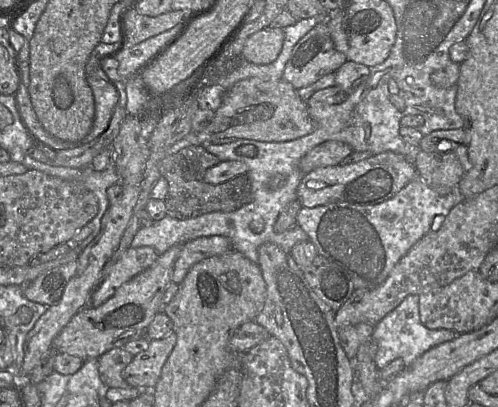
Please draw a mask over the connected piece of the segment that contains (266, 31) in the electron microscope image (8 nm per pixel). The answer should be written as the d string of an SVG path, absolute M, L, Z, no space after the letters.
M264 28L246 40L242 50L242 58L256 65L270 64L280 54L283 42L283 29Z

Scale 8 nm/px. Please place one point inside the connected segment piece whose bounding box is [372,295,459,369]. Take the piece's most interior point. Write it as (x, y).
(400, 334)

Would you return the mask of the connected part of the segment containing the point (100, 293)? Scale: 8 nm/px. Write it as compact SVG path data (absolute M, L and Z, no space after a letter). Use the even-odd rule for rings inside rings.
M151 247L128 248L93 292L91 306L102 305L115 294L121 285L151 267L159 256Z

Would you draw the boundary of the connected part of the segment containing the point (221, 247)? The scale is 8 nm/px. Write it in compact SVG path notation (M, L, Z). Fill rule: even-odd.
M222 236L199 237L183 245L175 262L172 281L180 284L195 264L214 256L220 256L232 250L230 241Z

